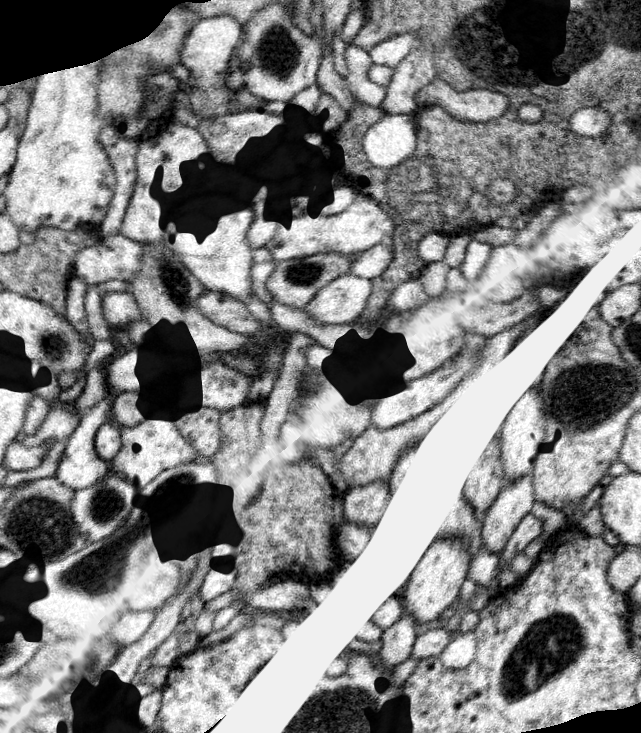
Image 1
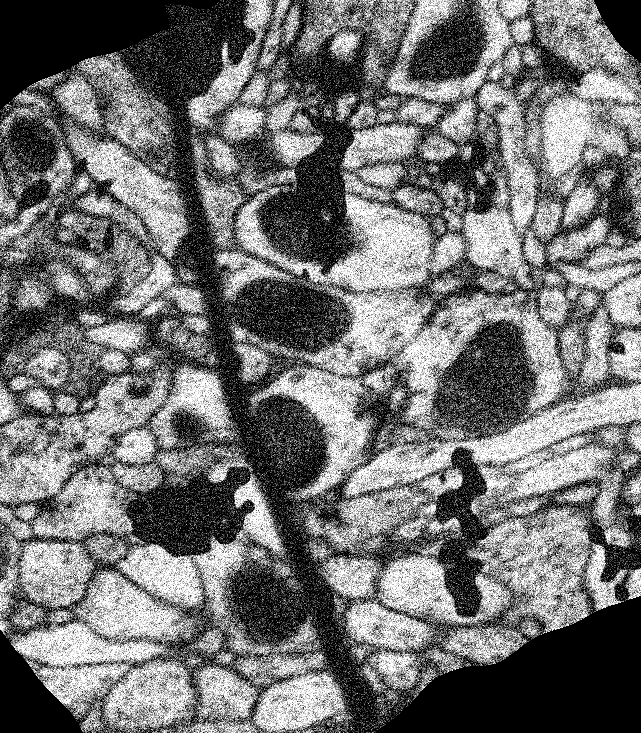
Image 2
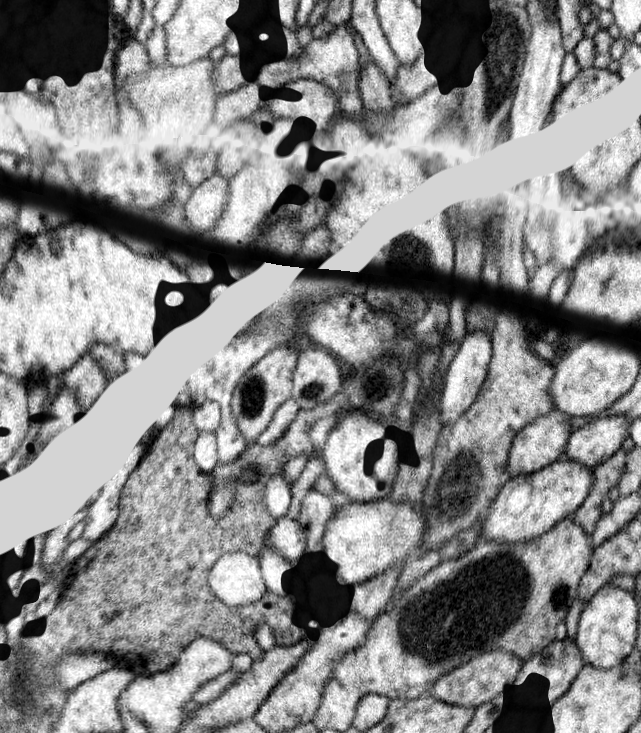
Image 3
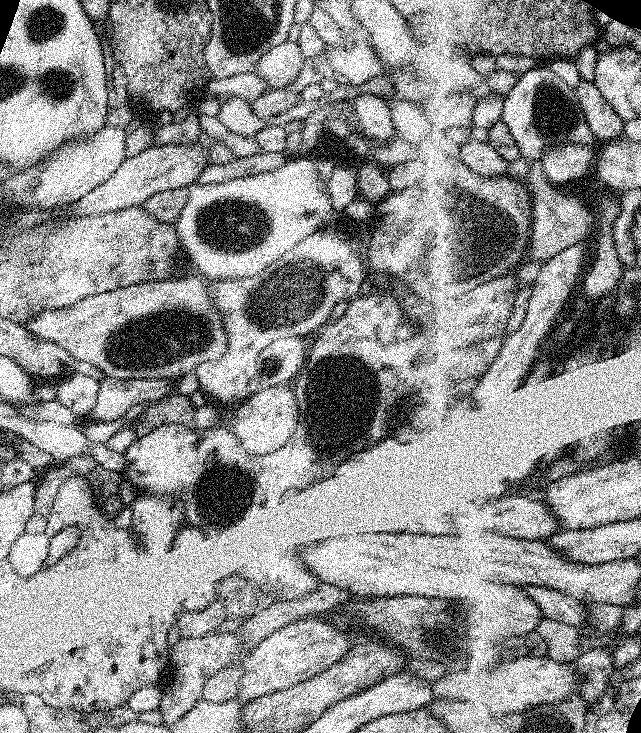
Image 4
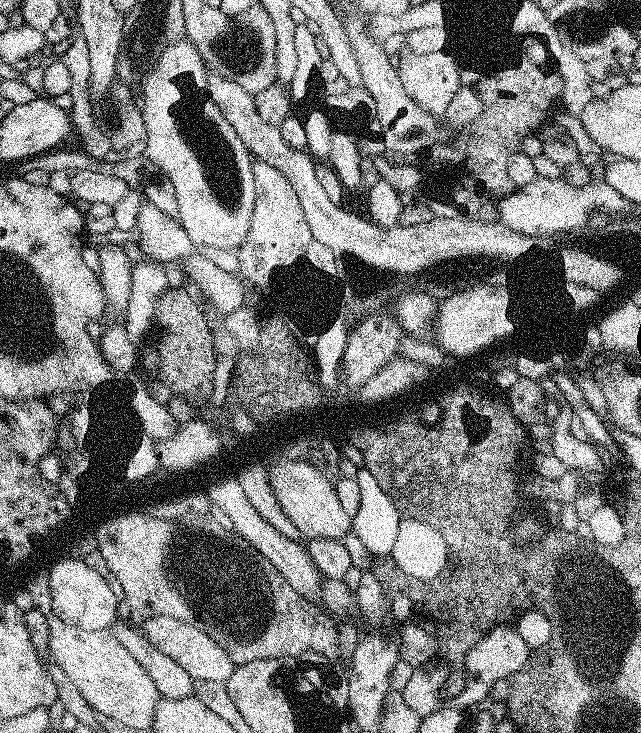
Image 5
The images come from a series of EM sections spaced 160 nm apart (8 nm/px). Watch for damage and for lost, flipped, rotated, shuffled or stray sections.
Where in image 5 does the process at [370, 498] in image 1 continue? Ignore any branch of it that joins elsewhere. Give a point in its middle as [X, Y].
[6, 268]

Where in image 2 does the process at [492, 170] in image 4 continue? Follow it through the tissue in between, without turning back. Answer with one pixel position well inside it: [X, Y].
[554, 308]

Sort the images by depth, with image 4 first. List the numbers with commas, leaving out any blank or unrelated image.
4, 2, 3, 5, 1

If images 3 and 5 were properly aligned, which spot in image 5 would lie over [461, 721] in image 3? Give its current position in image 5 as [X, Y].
[227, 686]

